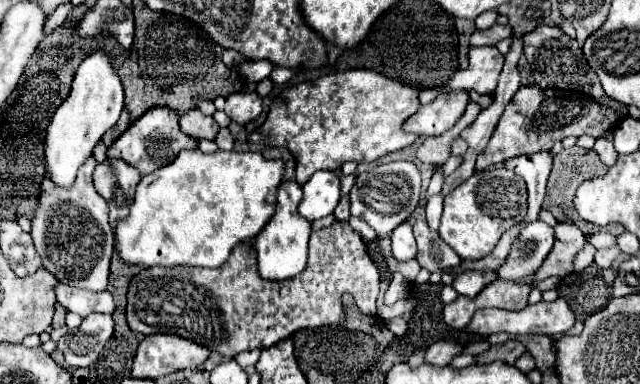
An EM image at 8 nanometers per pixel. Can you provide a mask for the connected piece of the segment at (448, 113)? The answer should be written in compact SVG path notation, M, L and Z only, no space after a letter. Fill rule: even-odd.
M446 91L432 103L420 107L412 117L408 117L402 129L418 137L438 137L446 133L462 117L466 103L466 91Z

